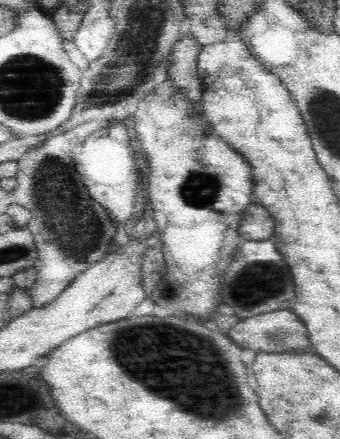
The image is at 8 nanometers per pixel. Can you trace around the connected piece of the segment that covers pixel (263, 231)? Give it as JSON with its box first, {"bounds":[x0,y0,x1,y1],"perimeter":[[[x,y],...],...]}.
{"bounds":[241,204,277,241],"perimeter":[[[252,204],[241,223],[241,234],[246,240],[266,241],[272,239],[276,226],[277,223],[268,208]]]}

